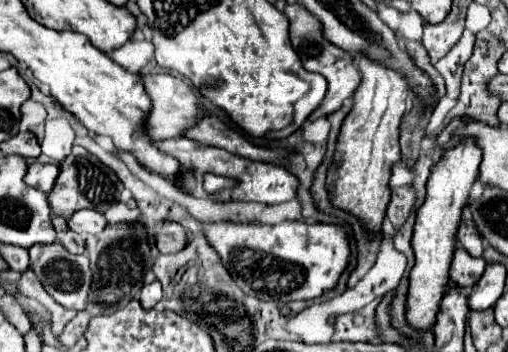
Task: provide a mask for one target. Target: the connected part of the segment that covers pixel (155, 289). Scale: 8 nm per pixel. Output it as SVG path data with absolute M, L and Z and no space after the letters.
M153 280L151 284L145 284L141 288L141 306L143 308L153 308L161 300L161 282Z

